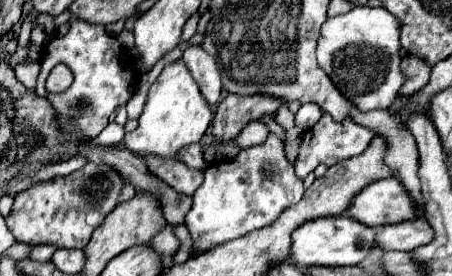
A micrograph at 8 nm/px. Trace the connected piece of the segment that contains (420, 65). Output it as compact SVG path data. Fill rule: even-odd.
M416 56L402 58L400 70L402 70L402 74L406 74L406 82L400 90L400 96L416 94L418 90L422 90L422 86L426 86L426 82L430 78L430 66Z

